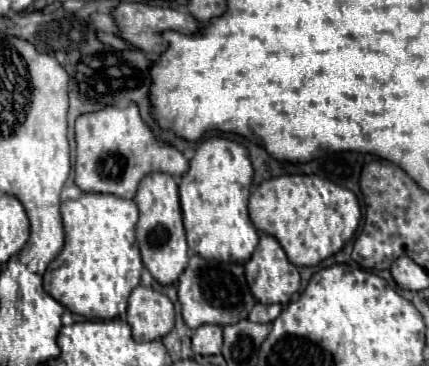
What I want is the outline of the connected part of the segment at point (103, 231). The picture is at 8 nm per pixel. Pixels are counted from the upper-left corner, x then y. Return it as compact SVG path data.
M87 194L61 202L65 246L43 274L49 292L67 310L85 318L119 318L127 310L127 298L139 284L143 262L135 240L137 204L111 194Z

